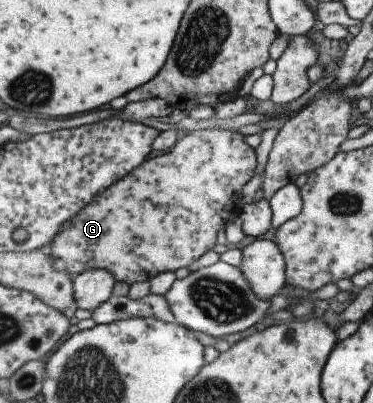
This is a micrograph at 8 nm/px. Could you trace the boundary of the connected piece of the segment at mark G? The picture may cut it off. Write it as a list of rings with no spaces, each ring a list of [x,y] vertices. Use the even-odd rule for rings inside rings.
[[[203,129],[194,130],[188,134],[182,135],[177,139],[168,151],[156,157],[144,160],[140,165],[131,169],[124,177],[117,179],[112,185],[105,187],[99,191],[92,199],[74,214],[64,225],[60,228],[54,238],[46,245],[49,249],[49,255],[52,260],[52,267],[59,272],[66,272],[68,275],[76,275],[83,271],[99,269],[107,271],[115,281],[122,281],[126,285],[136,283],[136,281],[149,281],[158,273],[164,271],[176,271],[179,267],[188,267],[192,261],[196,261],[200,255],[206,253],[214,247],[216,239],[216,231],[224,227],[228,219],[232,219],[232,215],[226,212],[226,209],[232,209],[230,205],[230,196],[233,193],[240,193],[240,189],[252,177],[254,167],[256,167],[256,158],[254,149],[250,148],[242,138],[240,133],[231,132],[228,129]]]

